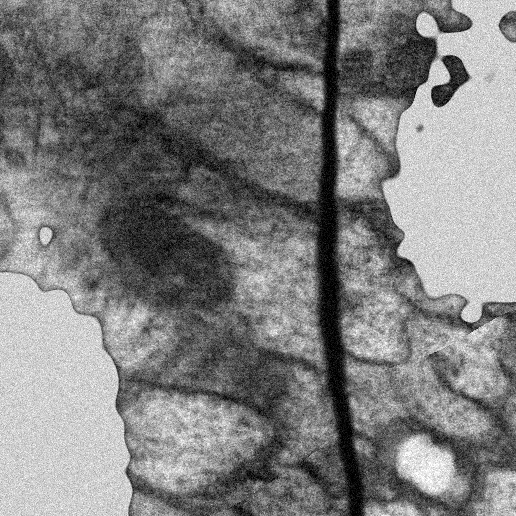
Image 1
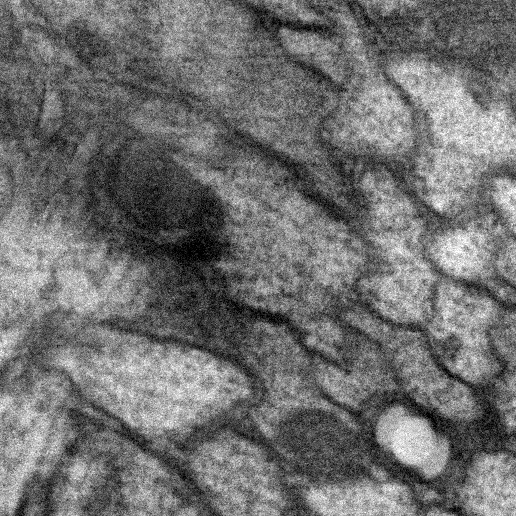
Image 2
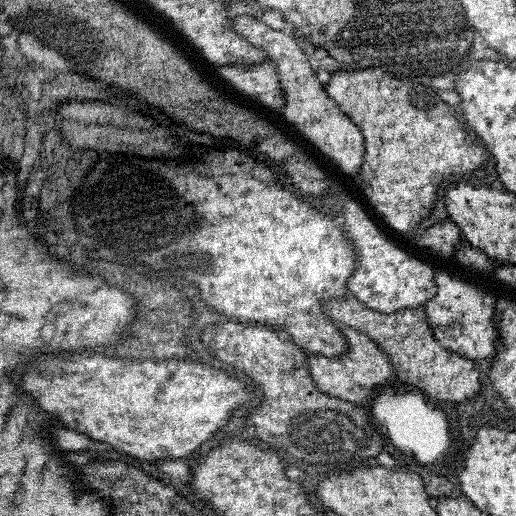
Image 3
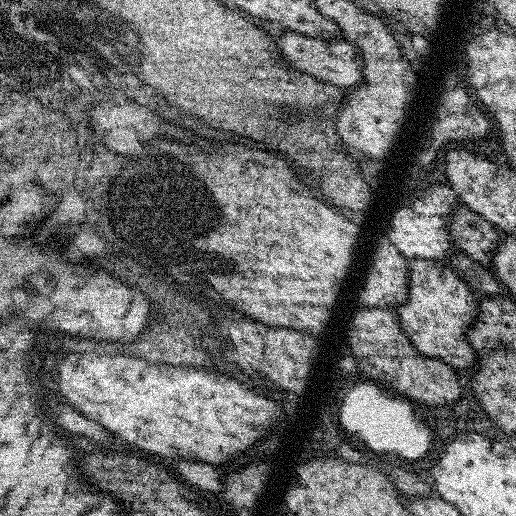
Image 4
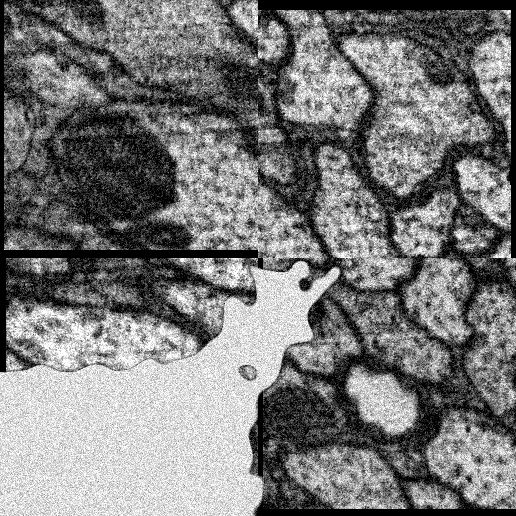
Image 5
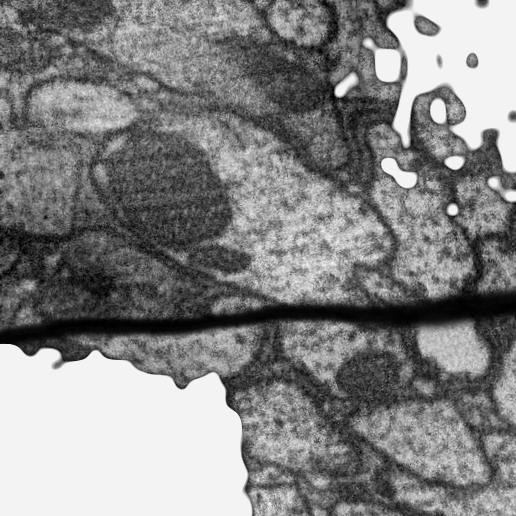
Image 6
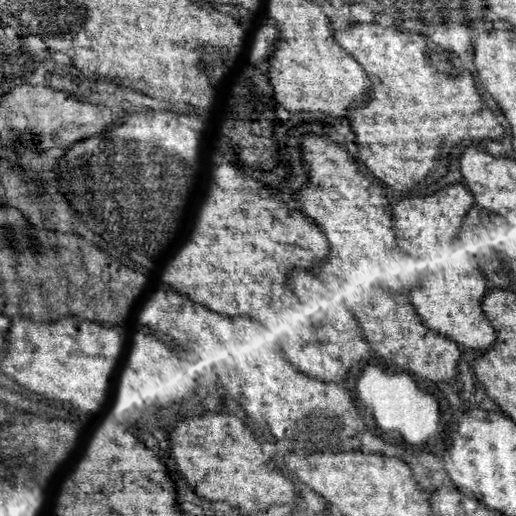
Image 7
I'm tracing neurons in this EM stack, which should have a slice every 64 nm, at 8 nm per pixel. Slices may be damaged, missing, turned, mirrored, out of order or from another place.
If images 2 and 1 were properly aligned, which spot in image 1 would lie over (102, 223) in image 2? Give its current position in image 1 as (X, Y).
(97, 274)

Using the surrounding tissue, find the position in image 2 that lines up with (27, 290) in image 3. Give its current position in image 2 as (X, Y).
(36, 248)

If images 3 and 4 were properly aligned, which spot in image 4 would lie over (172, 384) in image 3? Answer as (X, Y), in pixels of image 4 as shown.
(212, 396)

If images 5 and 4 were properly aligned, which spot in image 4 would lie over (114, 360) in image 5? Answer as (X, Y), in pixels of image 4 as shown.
(157, 409)

